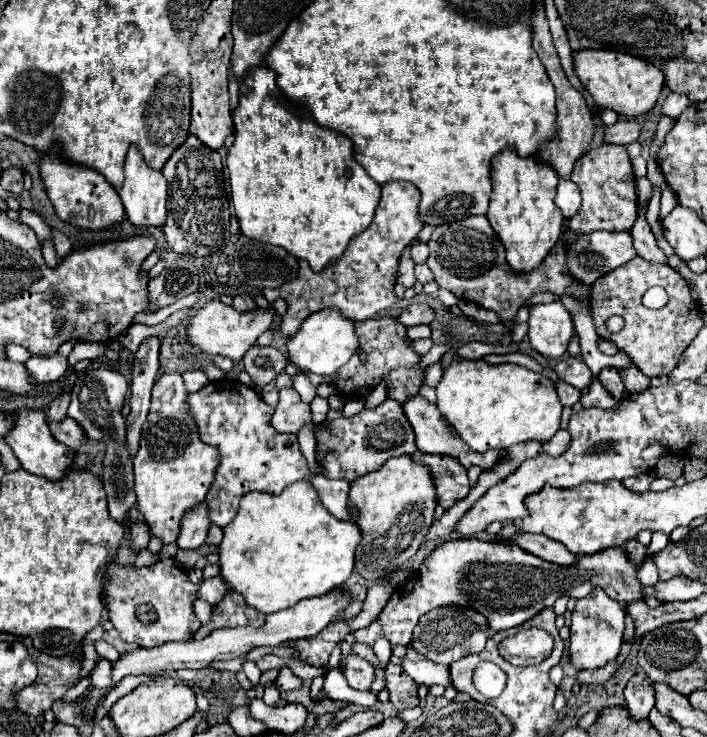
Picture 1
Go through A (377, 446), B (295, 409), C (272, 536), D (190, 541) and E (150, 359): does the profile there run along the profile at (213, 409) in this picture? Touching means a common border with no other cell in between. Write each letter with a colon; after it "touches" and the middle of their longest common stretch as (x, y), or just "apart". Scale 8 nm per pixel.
A: touches (335, 478)
B: touches (275, 428)
C: touches (282, 491)
D: touches (208, 512)
E: apart

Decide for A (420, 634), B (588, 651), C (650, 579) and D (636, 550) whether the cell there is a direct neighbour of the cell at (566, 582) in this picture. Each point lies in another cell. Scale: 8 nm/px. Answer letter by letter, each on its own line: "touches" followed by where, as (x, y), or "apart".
A: touches (456, 606)
B: touches (604, 594)
C: touches (638, 577)
D: touches (629, 556)

